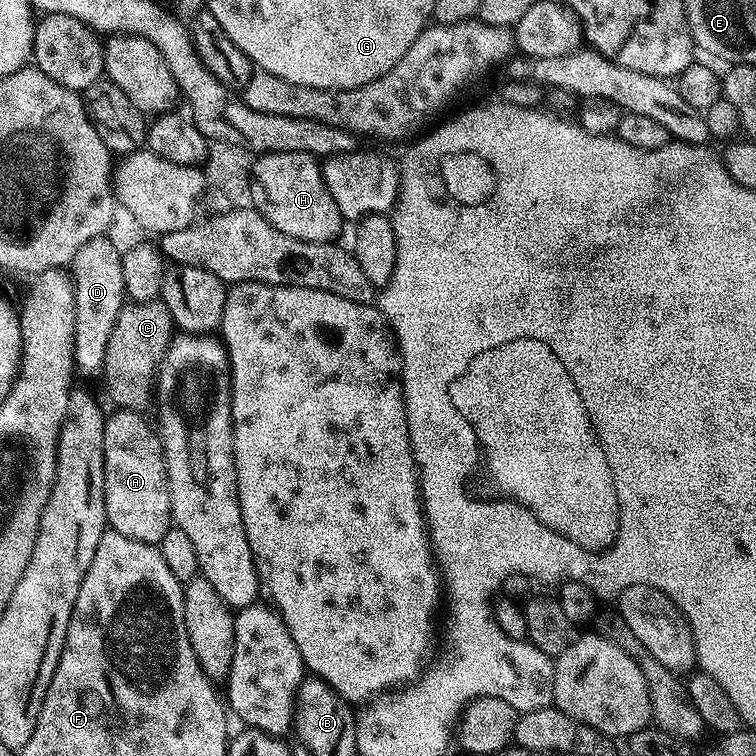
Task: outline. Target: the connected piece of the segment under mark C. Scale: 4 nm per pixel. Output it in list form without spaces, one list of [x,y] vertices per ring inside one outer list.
[[[163,302],[125,303],[114,324],[102,369],[102,376],[108,379],[108,396],[116,403],[117,409],[143,413],[144,408],[151,404],[153,407],[160,364],[168,353],[173,335],[172,315]]]

